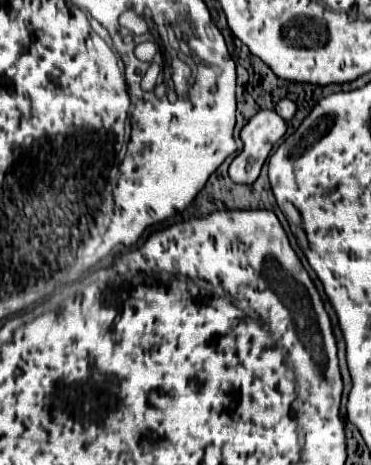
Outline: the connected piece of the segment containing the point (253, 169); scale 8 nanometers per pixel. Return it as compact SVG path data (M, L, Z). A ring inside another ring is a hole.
M260 110L256 116L252 116L248 124L240 130L240 140L244 148L236 154L228 168L230 178L238 184L252 184L258 178L260 168L266 162L272 146L284 134L286 122L274 110Z

